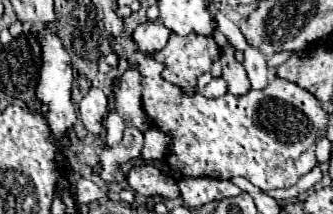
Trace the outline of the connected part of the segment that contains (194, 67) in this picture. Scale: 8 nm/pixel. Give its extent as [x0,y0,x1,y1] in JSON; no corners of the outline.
[153,33,219,93]

